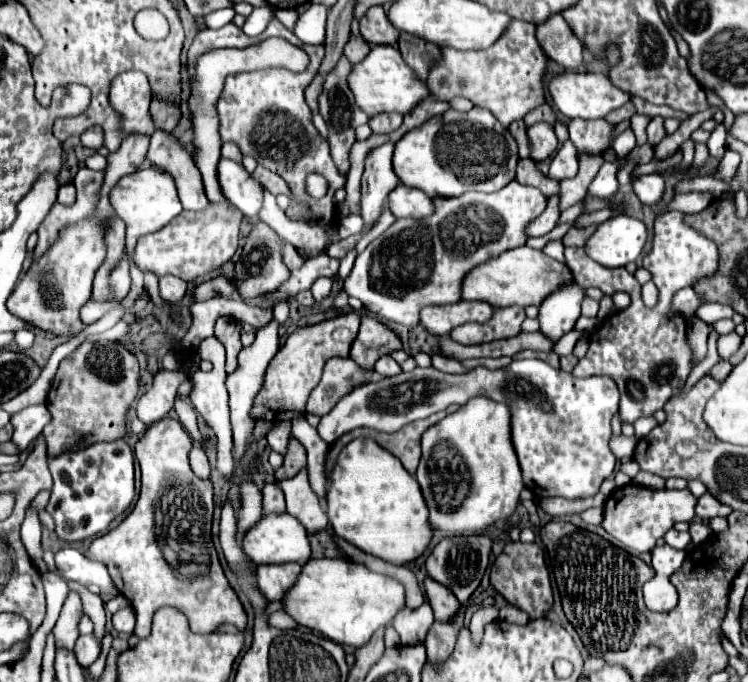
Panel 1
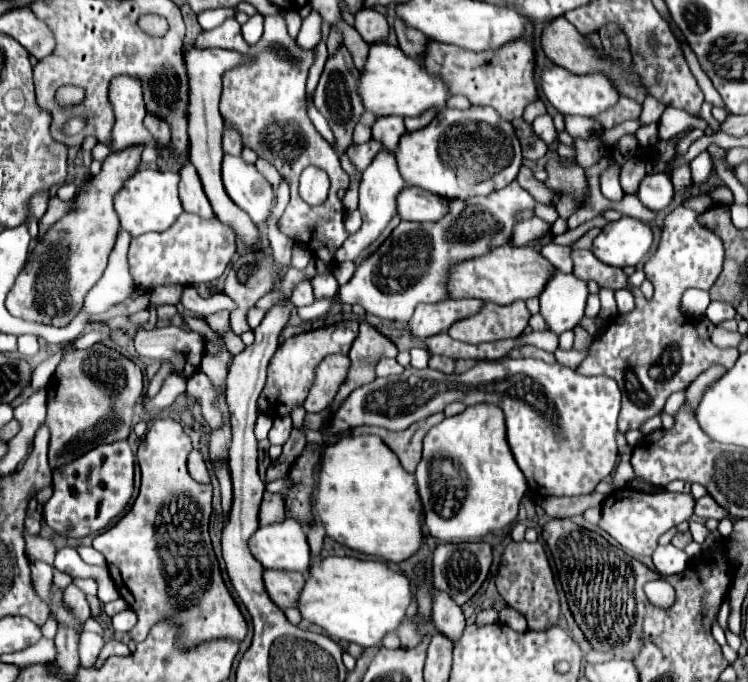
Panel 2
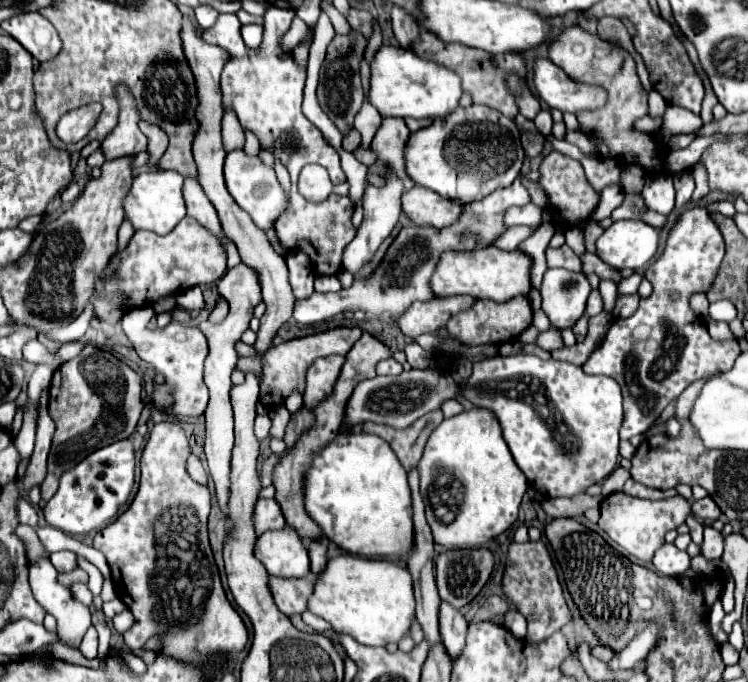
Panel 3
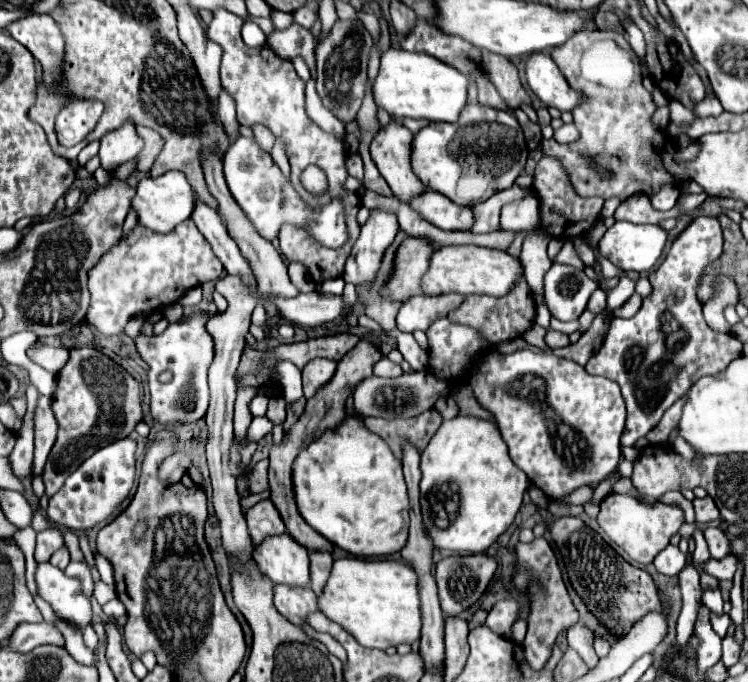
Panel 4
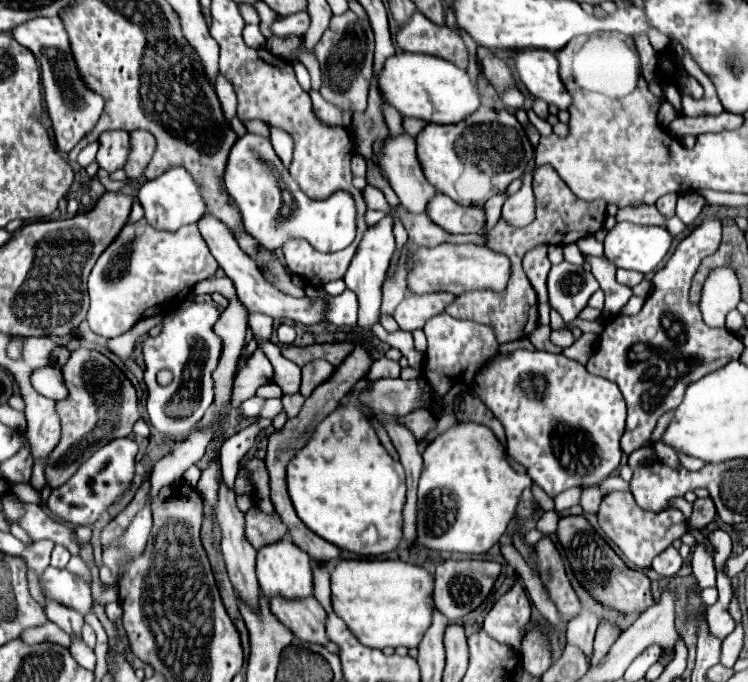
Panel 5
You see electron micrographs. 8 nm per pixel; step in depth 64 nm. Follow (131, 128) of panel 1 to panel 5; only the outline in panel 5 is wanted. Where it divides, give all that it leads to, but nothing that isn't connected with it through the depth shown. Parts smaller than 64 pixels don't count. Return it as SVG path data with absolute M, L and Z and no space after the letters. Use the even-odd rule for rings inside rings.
M118 130L118 132L104 132L100 138L100 150L98 150L98 158L96 162L100 164L102 170L106 170L108 174L120 170L126 162L130 144L128 144L128 132Z

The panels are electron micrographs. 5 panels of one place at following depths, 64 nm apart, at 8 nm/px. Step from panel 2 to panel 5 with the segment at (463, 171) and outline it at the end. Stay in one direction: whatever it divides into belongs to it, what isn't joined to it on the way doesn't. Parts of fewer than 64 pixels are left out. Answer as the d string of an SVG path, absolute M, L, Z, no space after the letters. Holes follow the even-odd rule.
M480 108L458 124L426 124L416 136L416 152L428 182L462 206L482 206L492 196L502 194L534 158L534 148L514 114L508 110L482 112Z

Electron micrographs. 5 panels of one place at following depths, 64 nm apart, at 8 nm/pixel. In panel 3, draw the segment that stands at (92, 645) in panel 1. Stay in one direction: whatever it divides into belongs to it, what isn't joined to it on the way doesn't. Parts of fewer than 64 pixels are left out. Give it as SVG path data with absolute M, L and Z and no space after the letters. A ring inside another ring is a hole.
M94 626L84 635L79 650L87 659L94 659L98 655L98 634Z

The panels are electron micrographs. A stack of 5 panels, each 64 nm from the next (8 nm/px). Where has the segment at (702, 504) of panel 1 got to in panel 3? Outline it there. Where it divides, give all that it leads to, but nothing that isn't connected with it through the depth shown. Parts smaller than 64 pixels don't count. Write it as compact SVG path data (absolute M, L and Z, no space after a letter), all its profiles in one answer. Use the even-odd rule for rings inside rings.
M710 496L702 498L702 500L694 500L692 502L692 512L696 518L700 520L716 520L720 516L720 508L714 504L714 500L710 500Z

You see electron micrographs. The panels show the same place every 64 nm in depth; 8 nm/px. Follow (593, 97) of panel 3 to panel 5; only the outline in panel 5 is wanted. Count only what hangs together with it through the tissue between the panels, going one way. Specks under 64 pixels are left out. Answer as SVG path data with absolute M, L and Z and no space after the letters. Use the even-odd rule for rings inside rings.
M544 48L510 50L514 54L520 82L534 98L542 98L548 104L556 104L560 110L570 106L570 96L558 76L556 54Z

